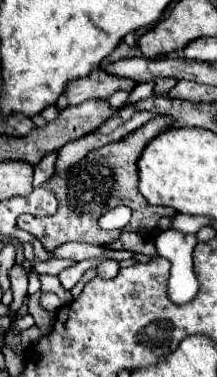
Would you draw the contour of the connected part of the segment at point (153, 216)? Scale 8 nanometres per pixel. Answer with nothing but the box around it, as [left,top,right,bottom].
[18,115,174,251]

